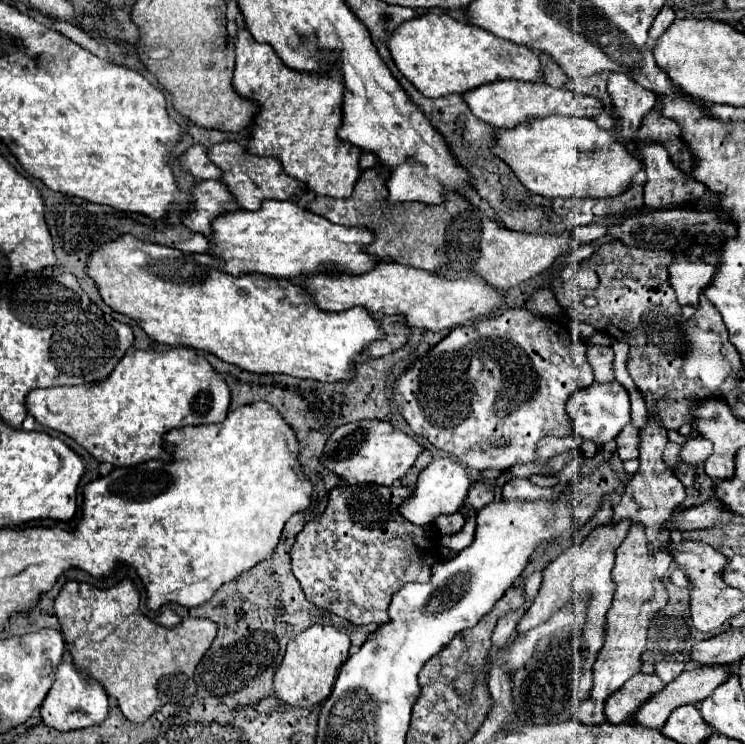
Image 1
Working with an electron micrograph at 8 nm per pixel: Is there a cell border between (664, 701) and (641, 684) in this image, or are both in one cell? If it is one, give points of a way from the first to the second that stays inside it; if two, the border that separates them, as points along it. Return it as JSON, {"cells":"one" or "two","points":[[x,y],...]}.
{"cells":"two","points":[[635,724],[634,717],[636,713],[653,696],[661,692],[666,684]]}

